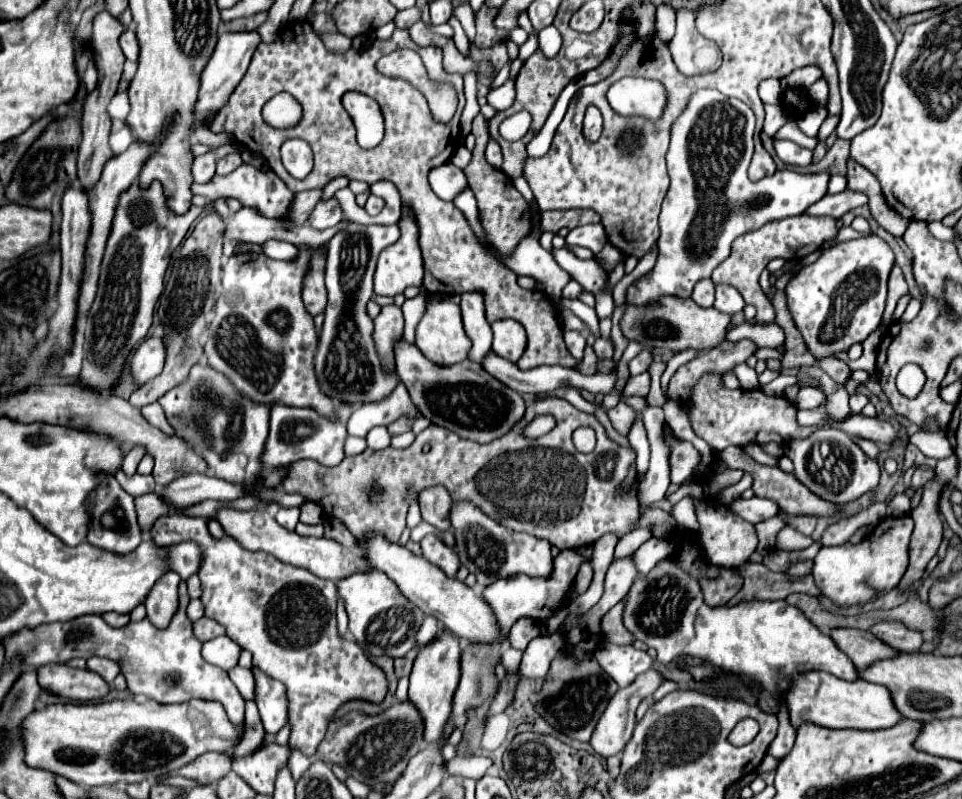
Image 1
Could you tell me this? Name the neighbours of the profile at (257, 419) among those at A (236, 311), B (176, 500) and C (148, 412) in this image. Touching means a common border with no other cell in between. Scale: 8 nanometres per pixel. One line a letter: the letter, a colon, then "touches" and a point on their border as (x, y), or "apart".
A: touches (233, 386)
B: touches (229, 482)
C: touches (166, 416)

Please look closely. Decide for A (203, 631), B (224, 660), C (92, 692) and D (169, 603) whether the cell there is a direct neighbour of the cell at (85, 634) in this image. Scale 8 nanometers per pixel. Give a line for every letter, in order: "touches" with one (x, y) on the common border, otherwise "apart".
A: touches (195, 634)
B: touches (208, 661)
C: touches (51, 664)
D: touches (171, 616)

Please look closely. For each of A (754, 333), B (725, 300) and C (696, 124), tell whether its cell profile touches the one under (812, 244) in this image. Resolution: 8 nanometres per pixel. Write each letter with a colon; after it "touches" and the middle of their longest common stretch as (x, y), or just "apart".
A: touches (764, 323)
B: touches (735, 289)
C: touches (752, 231)

